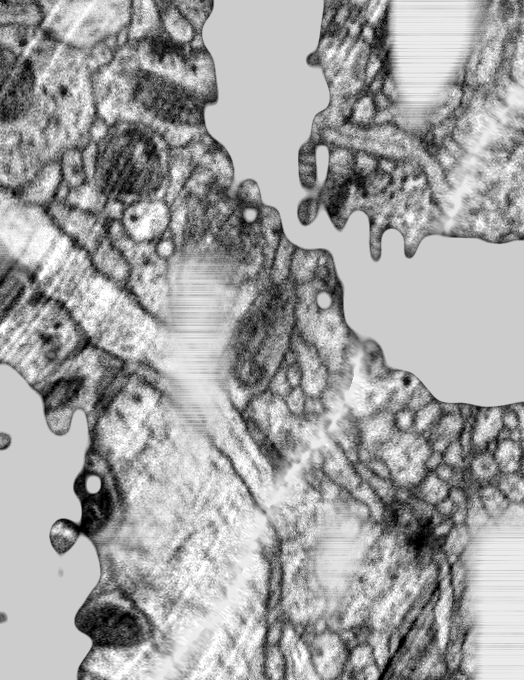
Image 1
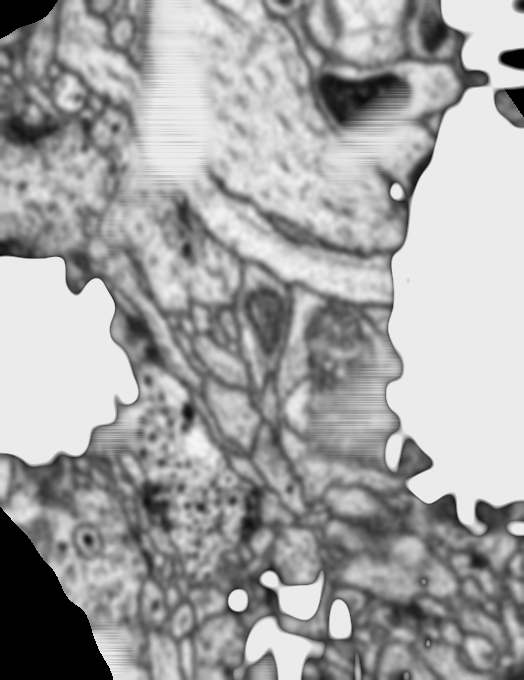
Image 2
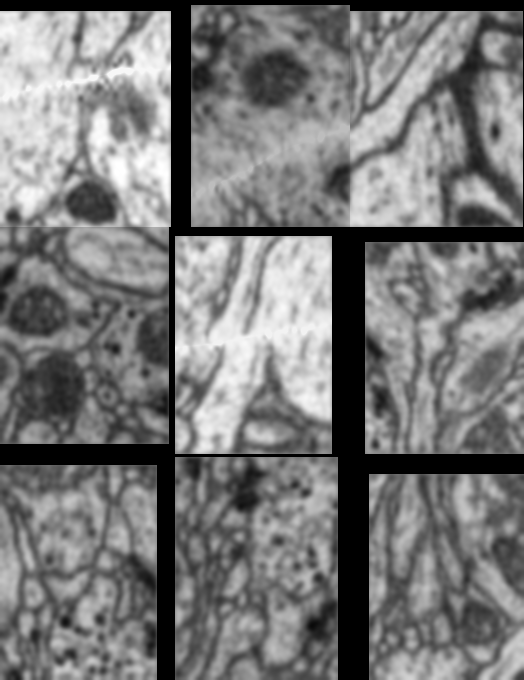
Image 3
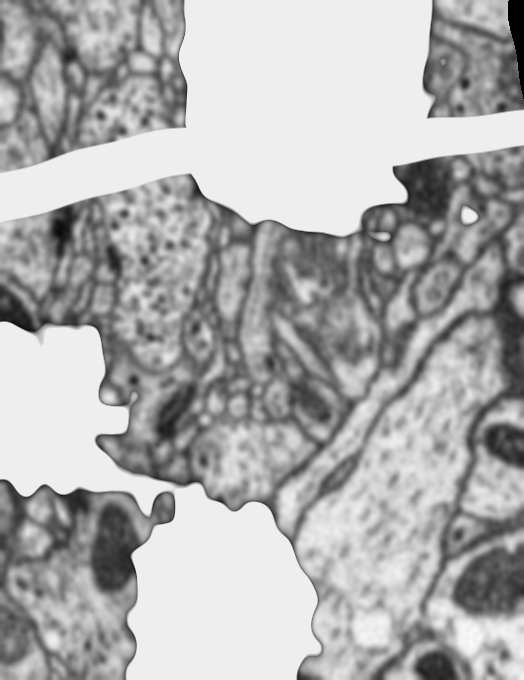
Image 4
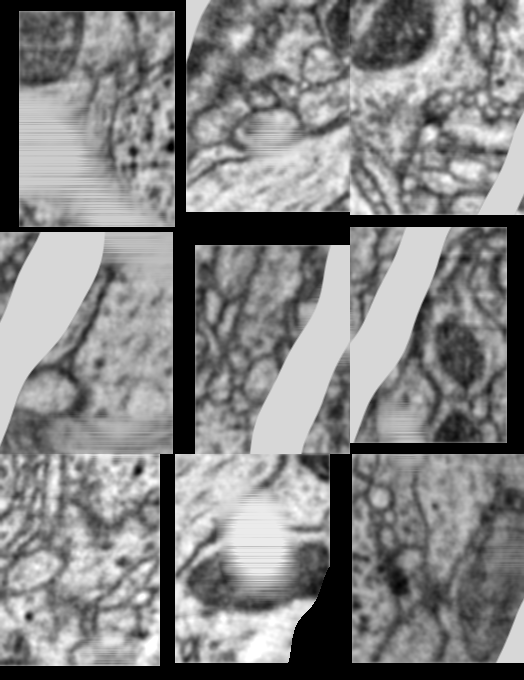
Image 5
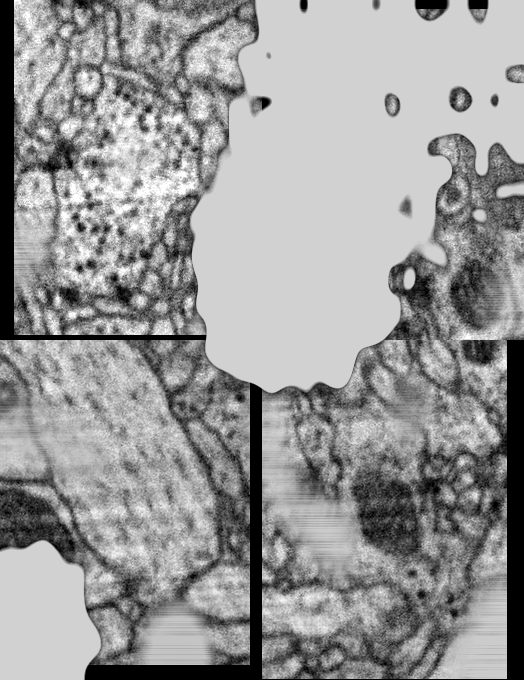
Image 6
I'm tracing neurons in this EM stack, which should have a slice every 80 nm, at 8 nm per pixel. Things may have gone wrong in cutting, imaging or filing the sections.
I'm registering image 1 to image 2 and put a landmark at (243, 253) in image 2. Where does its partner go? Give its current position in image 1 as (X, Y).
(237, 414)

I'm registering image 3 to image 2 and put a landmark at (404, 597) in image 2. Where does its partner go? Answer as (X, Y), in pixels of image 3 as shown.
(484, 309)

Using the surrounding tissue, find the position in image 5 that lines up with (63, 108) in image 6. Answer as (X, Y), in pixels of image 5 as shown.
(407, 531)

